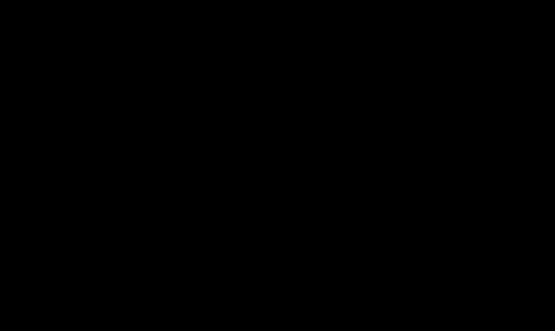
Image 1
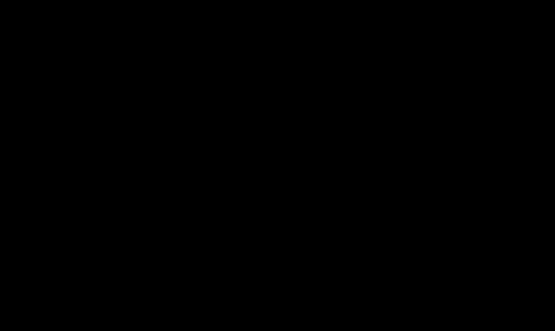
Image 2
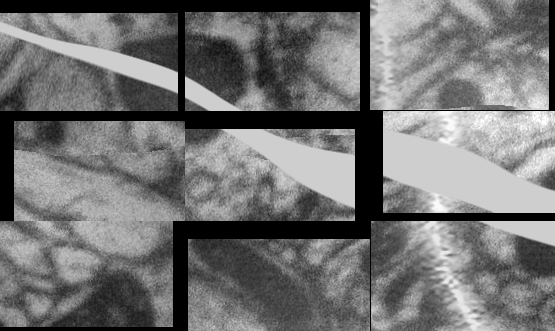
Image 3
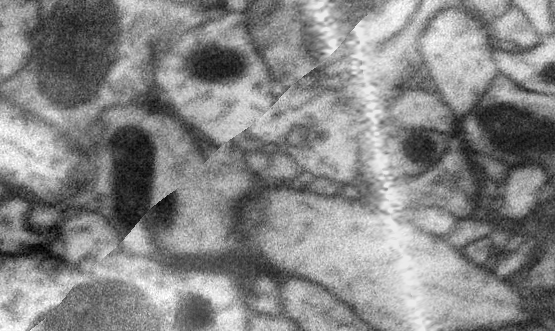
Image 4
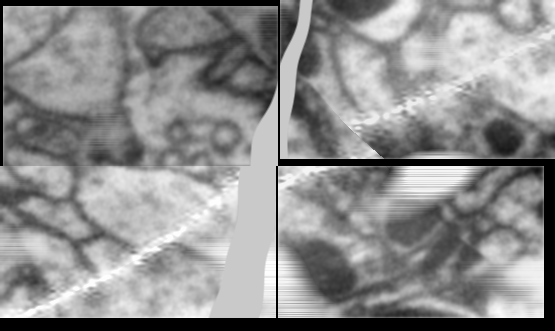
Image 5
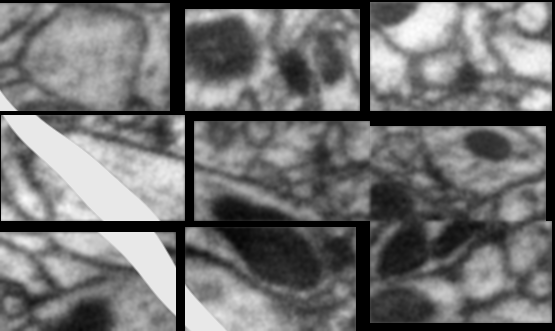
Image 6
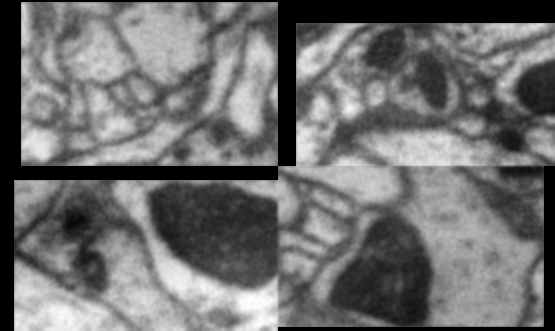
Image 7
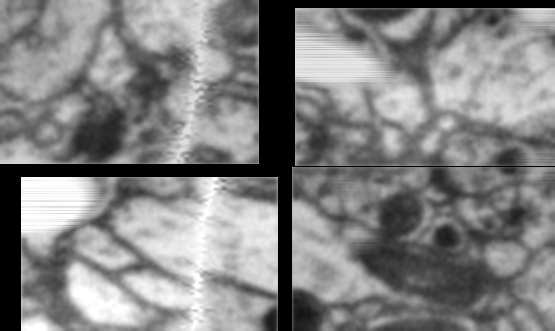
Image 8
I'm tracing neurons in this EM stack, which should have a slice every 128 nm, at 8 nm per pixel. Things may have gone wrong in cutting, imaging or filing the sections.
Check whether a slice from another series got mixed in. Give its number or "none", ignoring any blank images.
none

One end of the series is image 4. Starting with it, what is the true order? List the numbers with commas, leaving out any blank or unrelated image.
4, 7, 3, 6, 5, 8

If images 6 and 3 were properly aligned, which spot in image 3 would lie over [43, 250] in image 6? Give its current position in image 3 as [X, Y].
[69, 253]

